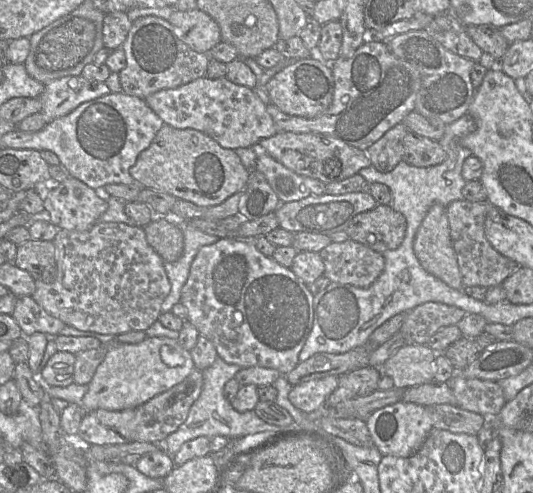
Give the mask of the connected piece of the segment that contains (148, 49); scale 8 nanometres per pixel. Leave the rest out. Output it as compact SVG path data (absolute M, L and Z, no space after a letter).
M144 16L132 22L126 40L122 45L126 56L126 66L118 73L124 93L144 99L160 90L174 89L198 78L206 76L210 56L198 53L188 47L177 35L171 23L157 16Z

